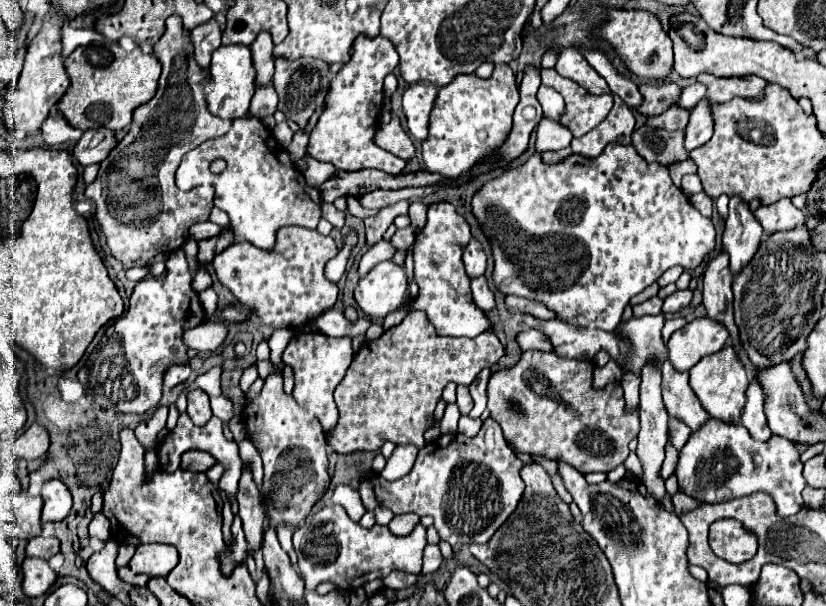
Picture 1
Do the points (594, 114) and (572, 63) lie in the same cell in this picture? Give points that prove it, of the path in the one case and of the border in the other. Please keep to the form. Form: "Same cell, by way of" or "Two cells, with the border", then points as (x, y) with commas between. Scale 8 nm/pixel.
Two cells, with the border (555, 69), (560, 76), (573, 80), (590, 94), (603, 95), (611, 93)

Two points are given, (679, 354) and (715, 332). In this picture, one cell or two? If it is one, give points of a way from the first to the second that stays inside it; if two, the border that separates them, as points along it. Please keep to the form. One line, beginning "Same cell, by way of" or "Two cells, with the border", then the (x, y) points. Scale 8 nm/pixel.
Same cell, by way of (699, 347)

